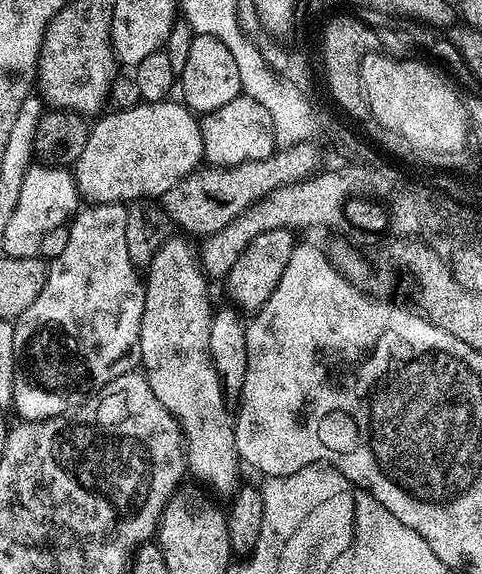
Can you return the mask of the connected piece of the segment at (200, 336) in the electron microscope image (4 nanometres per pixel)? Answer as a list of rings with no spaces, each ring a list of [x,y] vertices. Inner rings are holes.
[[[171,235],[156,251],[156,259],[148,266],[144,284],[144,315],[140,327],[141,368],[147,383],[152,387],[152,395],[164,403],[164,407],[182,426],[182,435],[186,442],[186,463],[191,474],[195,473],[201,484],[209,487],[215,494],[233,494],[240,484],[238,465],[240,458],[234,442],[234,422],[232,413],[226,410],[228,398],[222,392],[222,384],[216,375],[216,367],[210,358],[208,331],[212,327],[212,304],[210,293],[206,290],[208,278],[200,264],[200,253],[190,240],[182,235]]]

